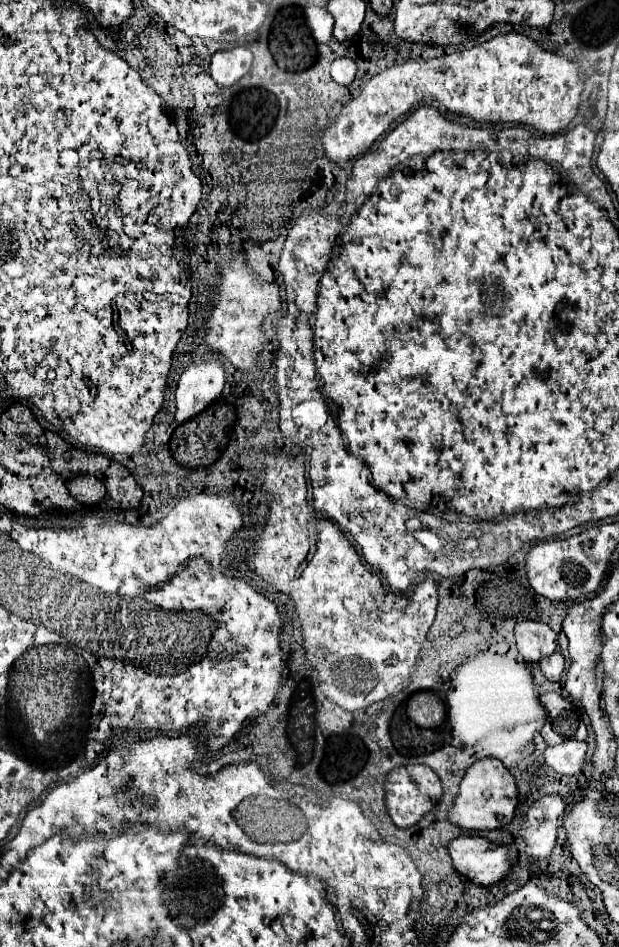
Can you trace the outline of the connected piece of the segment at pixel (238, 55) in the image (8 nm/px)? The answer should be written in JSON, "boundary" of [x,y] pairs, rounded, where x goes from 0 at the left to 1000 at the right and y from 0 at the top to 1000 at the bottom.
{"boundary":[[[399,50],[351,54],[341,62],[341,81],[357,92],[376,92],[405,73],[409,58]]]}

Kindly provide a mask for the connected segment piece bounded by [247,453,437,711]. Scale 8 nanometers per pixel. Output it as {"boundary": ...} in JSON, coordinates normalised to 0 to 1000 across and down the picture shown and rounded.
{"boundary":[[[438,478],[435,483],[428,483],[428,491],[435,493],[431,499],[422,504],[422,510],[425,514],[431,516],[435,521],[435,552],[428,556],[428,561],[415,567],[415,573],[409,576],[409,580],[402,580],[402,599],[409,603],[415,603],[428,614],[441,616],[451,624],[464,626],[473,635],[477,635],[477,647],[480,652],[486,654],[486,662],[489,662],[489,683],[496,685],[496,696],[502,698],[502,702],[515,709],[515,717],[519,717],[519,730],[538,740],[544,742],[548,747],[554,747],[557,751],[577,751],[577,749],[590,749],[609,740],[619,740],[619,738],[628,738],[628,736],[638,736],[641,732],[648,732],[658,723],[661,723],[661,715],[667,711],[667,704],[670,704],[670,698],[674,698],[674,692],[680,687],[680,681],[687,679],[687,673],[690,673],[690,666],[693,662],[700,660],[700,654],[703,654],[703,641],[706,641],[706,622],[703,622],[703,614],[696,609],[690,609],[690,614],[677,616],[677,620],[670,620],[670,624],[664,628],[648,628],[648,626],[632,626],[632,624],[622,624],[612,609],[606,609],[586,595],[583,595],[583,588],[577,586],[577,582],[561,573],[561,569],[554,567],[554,563],[532,550],[509,550],[509,546],[502,546],[502,542],[496,540],[496,512],[493,512],[493,493],[489,493],[489,480],[483,483],[457,483],[454,478]]]}

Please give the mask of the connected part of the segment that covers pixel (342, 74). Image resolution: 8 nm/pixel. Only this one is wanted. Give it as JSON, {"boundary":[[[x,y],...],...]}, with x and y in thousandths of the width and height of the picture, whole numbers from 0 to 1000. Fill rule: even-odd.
{"boundary":[[[564,60],[541,62],[535,69],[535,81],[548,90],[564,90],[574,83],[574,75],[577,75],[574,64],[567,64]]]}

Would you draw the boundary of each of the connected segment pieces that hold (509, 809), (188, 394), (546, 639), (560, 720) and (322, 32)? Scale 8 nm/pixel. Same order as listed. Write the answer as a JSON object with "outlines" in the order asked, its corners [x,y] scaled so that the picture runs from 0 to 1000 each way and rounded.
{"outlines":[[[[780,801],[758,810],[751,816],[735,850],[725,854],[725,867],[751,878],[780,878],[780,875],[809,875],[826,869],[838,848],[835,829],[829,818],[803,801]]],[[[325,381],[299,390],[286,404],[283,423],[286,423],[286,447],[325,436],[344,421],[351,421],[363,409],[363,388],[354,381]]],[[[842,656],[832,660],[835,685],[848,698],[871,698],[900,687],[900,668],[874,656]]],[[[880,732],[874,734],[874,742],[887,753],[884,763],[874,772],[884,787],[903,787],[913,780],[948,782],[948,768],[942,763],[939,751],[922,740],[903,732]]],[[[496,7],[493,18],[496,18],[496,26],[502,29],[512,45],[532,45],[538,41],[538,18],[532,16],[528,10]]]]}

